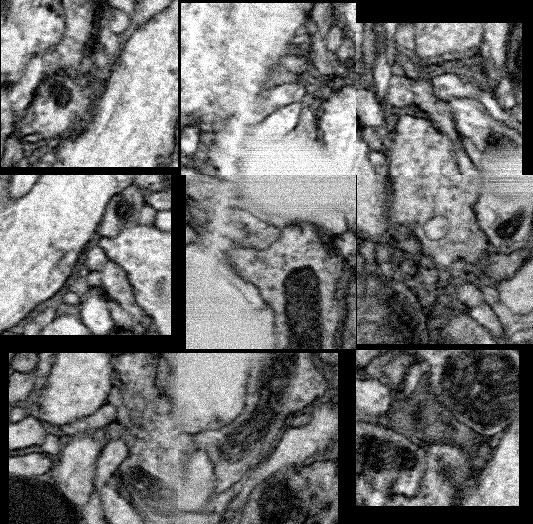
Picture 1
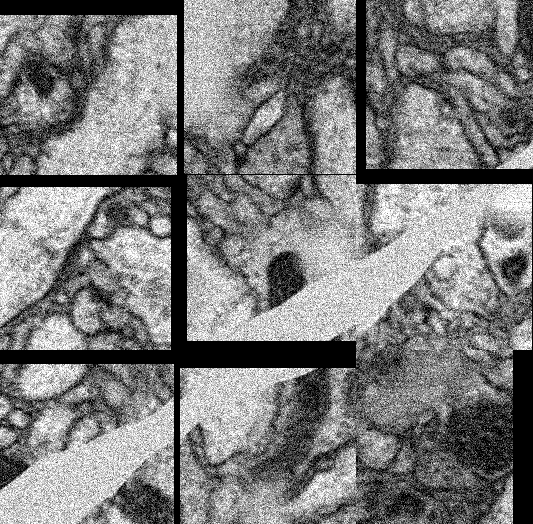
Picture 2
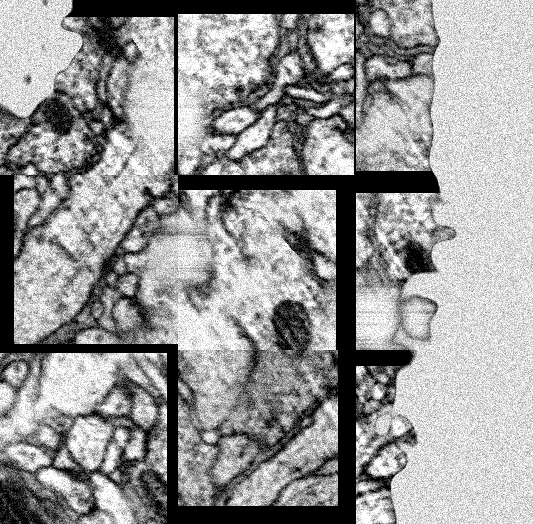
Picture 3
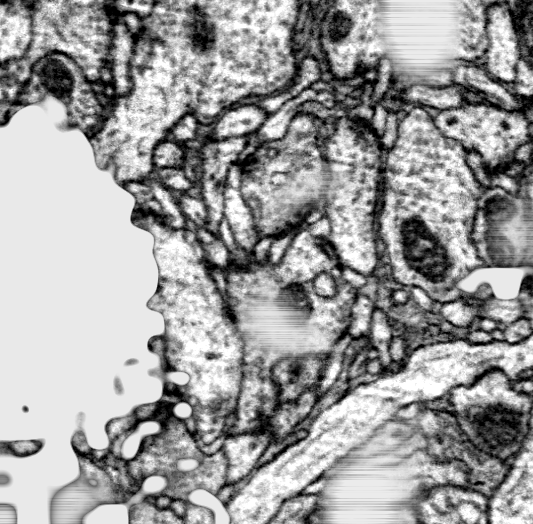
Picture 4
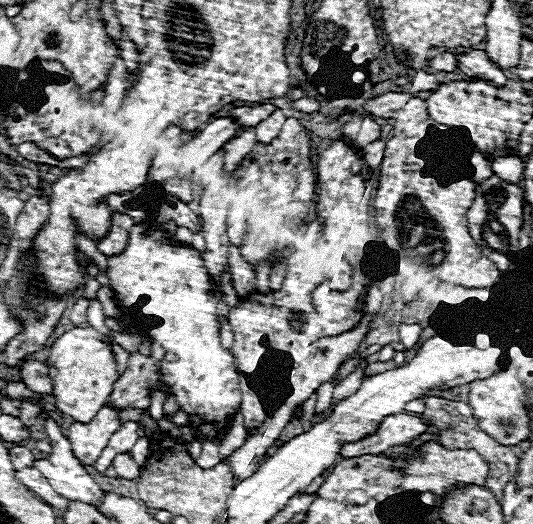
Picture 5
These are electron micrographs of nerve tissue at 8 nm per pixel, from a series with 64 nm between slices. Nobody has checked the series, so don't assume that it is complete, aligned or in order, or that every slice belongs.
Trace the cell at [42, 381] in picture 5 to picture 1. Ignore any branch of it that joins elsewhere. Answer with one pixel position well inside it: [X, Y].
[23, 362]

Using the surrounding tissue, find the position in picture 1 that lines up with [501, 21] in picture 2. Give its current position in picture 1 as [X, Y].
[488, 46]

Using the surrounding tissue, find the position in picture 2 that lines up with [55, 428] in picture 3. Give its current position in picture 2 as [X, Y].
[24, 409]

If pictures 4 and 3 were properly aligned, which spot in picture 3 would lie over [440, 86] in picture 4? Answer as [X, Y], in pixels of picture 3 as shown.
[406, 76]

